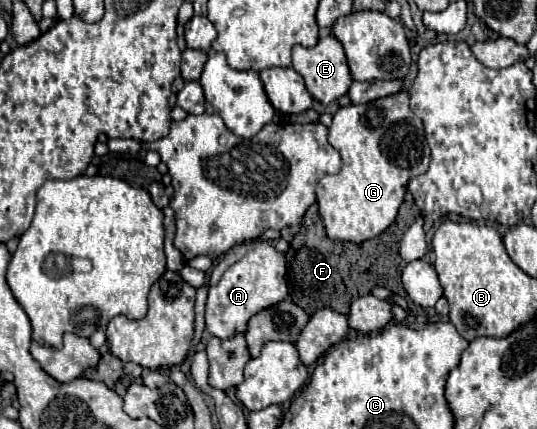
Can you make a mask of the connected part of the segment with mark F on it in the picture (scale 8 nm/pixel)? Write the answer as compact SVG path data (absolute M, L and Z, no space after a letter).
M407 195L405 203L401 205L397 221L381 235L377 235L373 241L364 241L360 244L351 242L331 241L325 235L323 221L319 217L317 205L313 203L303 221L299 233L293 237L287 257L287 283L289 283L289 295L291 299L305 309L305 313L313 315L321 307L329 307L337 313L347 315L349 305L354 299L368 295L373 287L387 287L391 293L399 297L407 297L405 287L401 283L401 273L407 267L407 261L399 255L399 243L403 231L409 227L409 221L419 213L419 209L413 203L413 197Z

